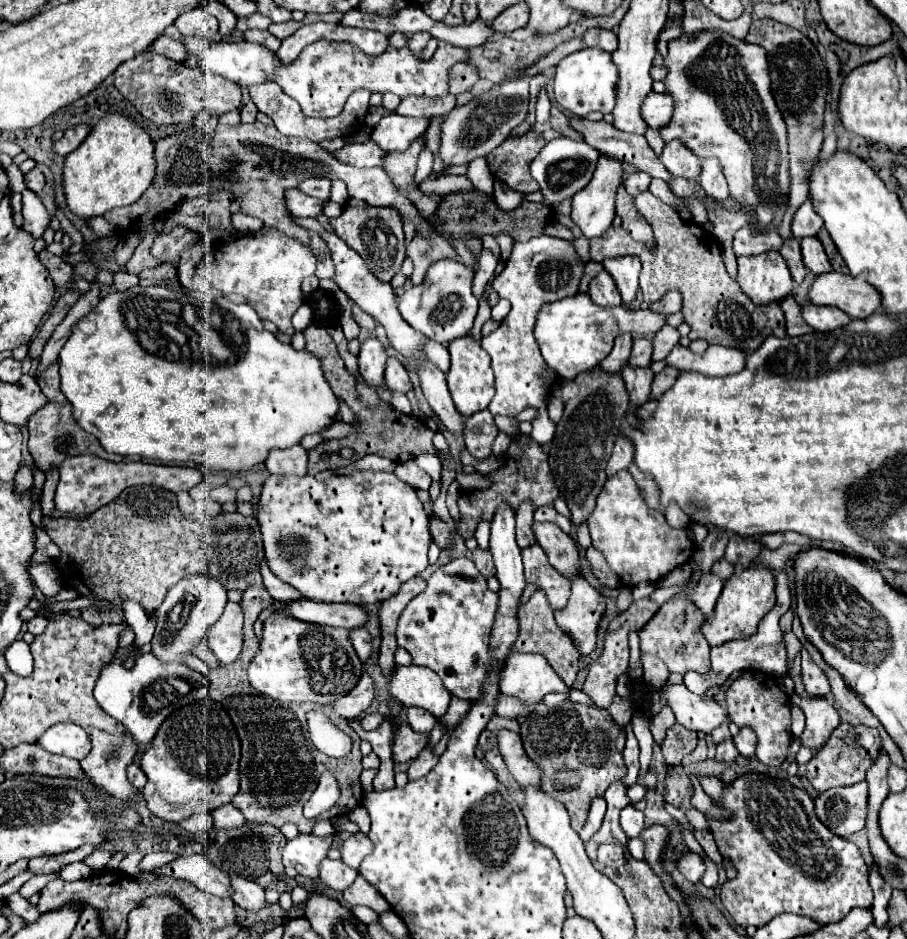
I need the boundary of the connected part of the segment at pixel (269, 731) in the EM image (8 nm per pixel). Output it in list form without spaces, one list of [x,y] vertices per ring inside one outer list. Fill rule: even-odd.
[[[250,586],[244,592],[242,602],[240,602],[242,612],[244,612],[244,652],[240,654],[240,660],[232,662],[228,666],[220,666],[216,670],[210,670],[210,674],[208,674],[208,680],[210,680],[208,698],[222,704],[222,708],[228,712],[228,716],[234,722],[240,744],[242,744],[240,790],[234,796],[232,804],[242,810],[246,820],[270,822],[276,828],[280,828],[286,822],[294,822],[294,824],[298,824],[300,832],[310,832],[314,826],[314,820],[308,820],[302,816],[302,806],[312,796],[312,792],[318,784],[318,778],[324,772],[334,774],[334,778],[338,780],[340,798],[338,798],[338,804],[332,806],[320,818],[332,818],[332,816],[348,814],[356,806],[362,804],[364,796],[362,796],[362,788],[360,788],[360,780],[358,780],[360,772],[362,772],[360,736],[356,734],[356,730],[350,726],[348,720],[340,718],[338,714],[330,716],[328,714],[332,710],[330,706],[320,706],[320,704],[310,704],[310,702],[282,704],[282,702],[272,700],[264,694],[258,694],[256,690],[250,688],[246,668],[248,668],[250,660],[254,658],[254,654],[258,652],[258,644],[260,644],[260,640],[254,636],[252,624],[258,620],[260,612],[266,606],[270,606],[272,602],[274,600],[270,598],[270,594],[266,592],[264,586]],[[310,710],[326,712],[326,716],[332,720],[332,724],[336,724],[344,734],[348,734],[352,738],[352,750],[344,758],[330,758],[330,756],[322,754],[320,750],[316,750],[316,746],[310,740],[308,722],[306,722],[306,714]]]

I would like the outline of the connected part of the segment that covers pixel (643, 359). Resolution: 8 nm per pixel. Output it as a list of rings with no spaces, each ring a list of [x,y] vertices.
[[[636,338],[628,364],[644,368],[644,366],[650,366],[650,362],[652,362],[652,340],[650,338]]]

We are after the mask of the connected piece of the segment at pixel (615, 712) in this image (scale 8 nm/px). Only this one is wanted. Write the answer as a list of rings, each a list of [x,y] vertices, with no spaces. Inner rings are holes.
[[[616,696],[614,704],[608,708],[608,712],[618,726],[628,726],[630,718],[632,718],[632,704],[630,704],[630,700]]]

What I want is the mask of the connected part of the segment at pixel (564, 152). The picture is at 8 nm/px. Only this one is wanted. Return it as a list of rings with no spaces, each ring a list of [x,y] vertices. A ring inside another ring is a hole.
[[[556,138],[556,140],[548,142],[548,146],[530,164],[530,174],[540,184],[540,192],[544,196],[544,200],[542,200],[544,206],[554,210],[560,202],[572,198],[576,192],[586,188],[586,184],[592,178],[598,158],[600,158],[600,152],[592,146],[588,146],[586,142],[576,142],[576,140],[568,140],[568,138]],[[560,164],[568,164],[568,168],[564,168]]]

